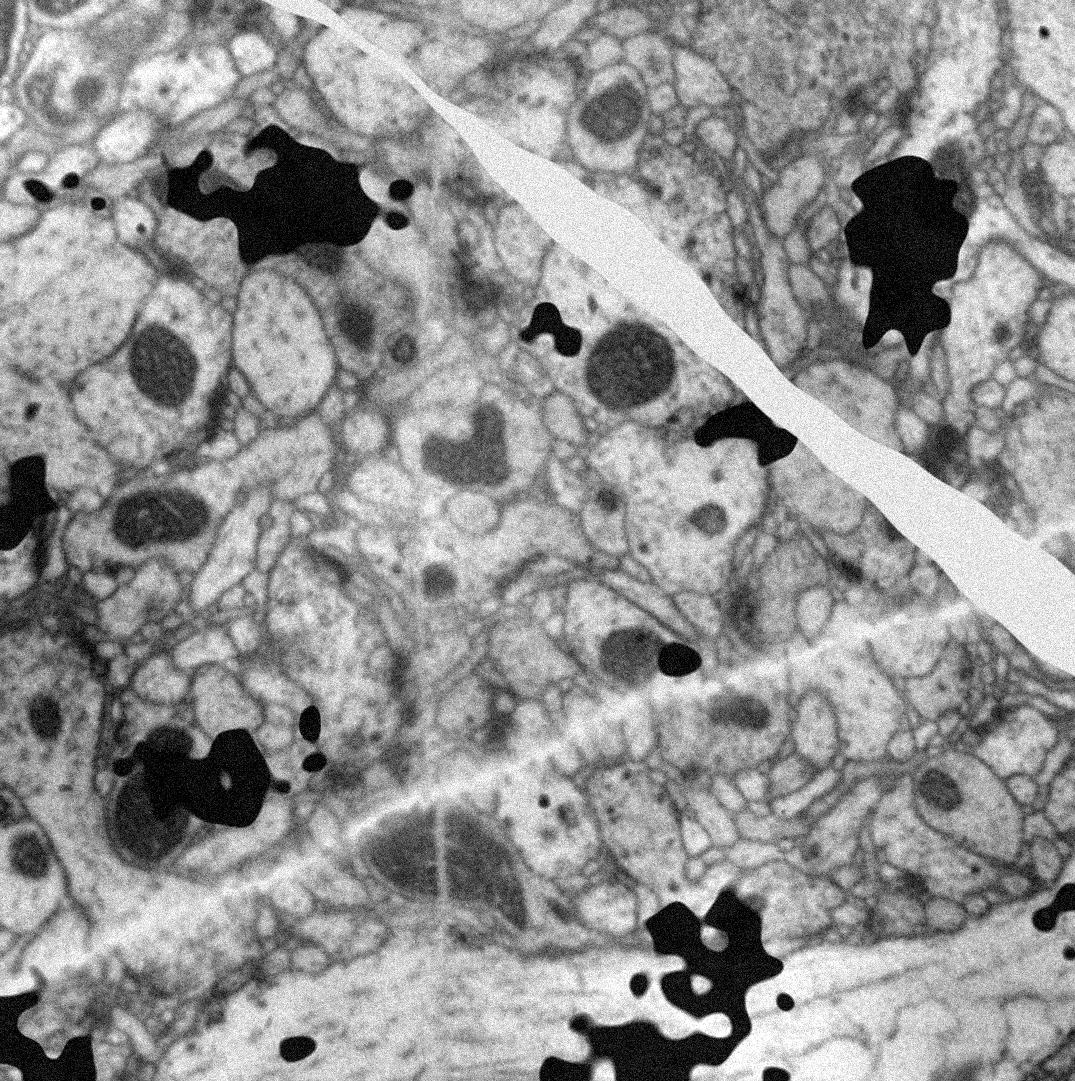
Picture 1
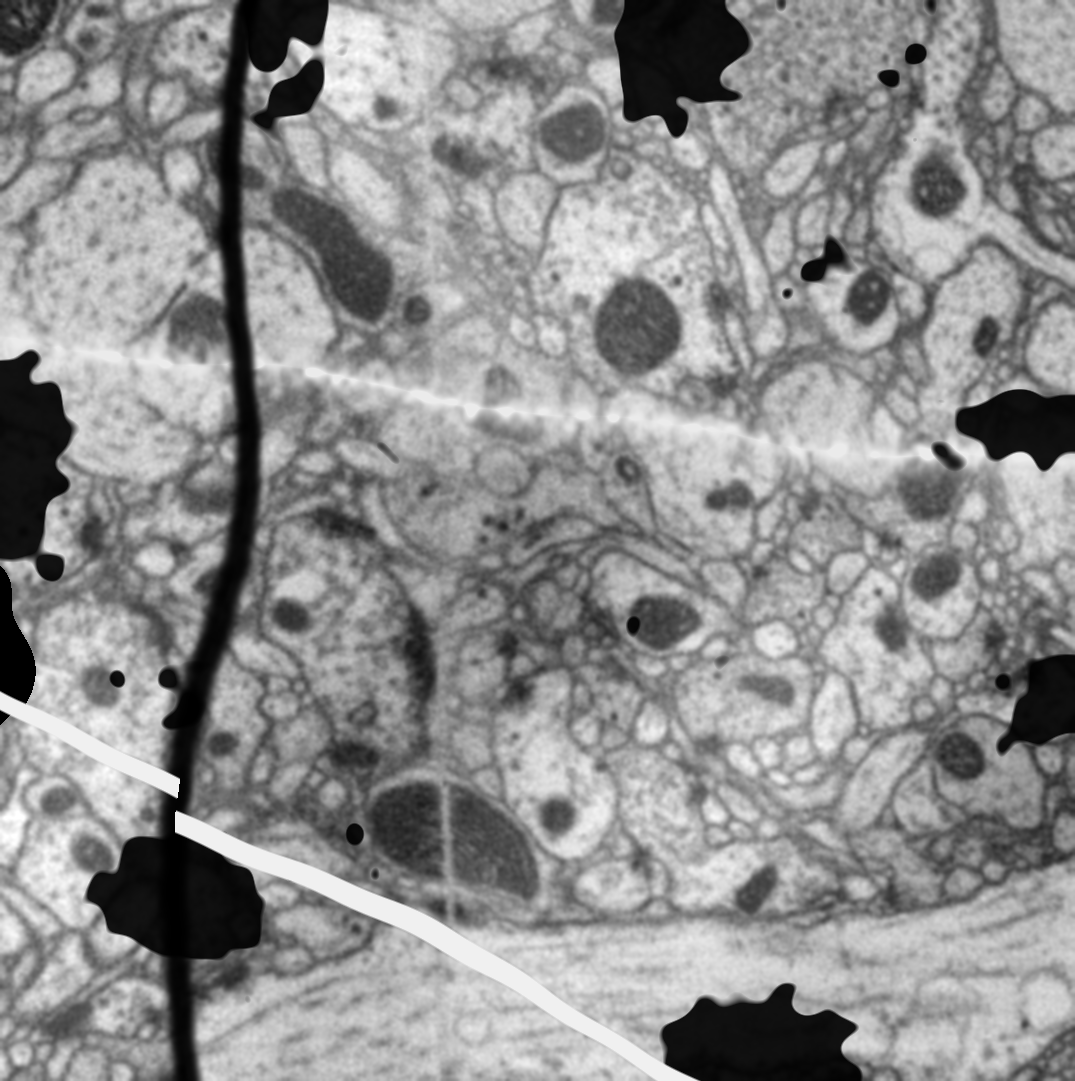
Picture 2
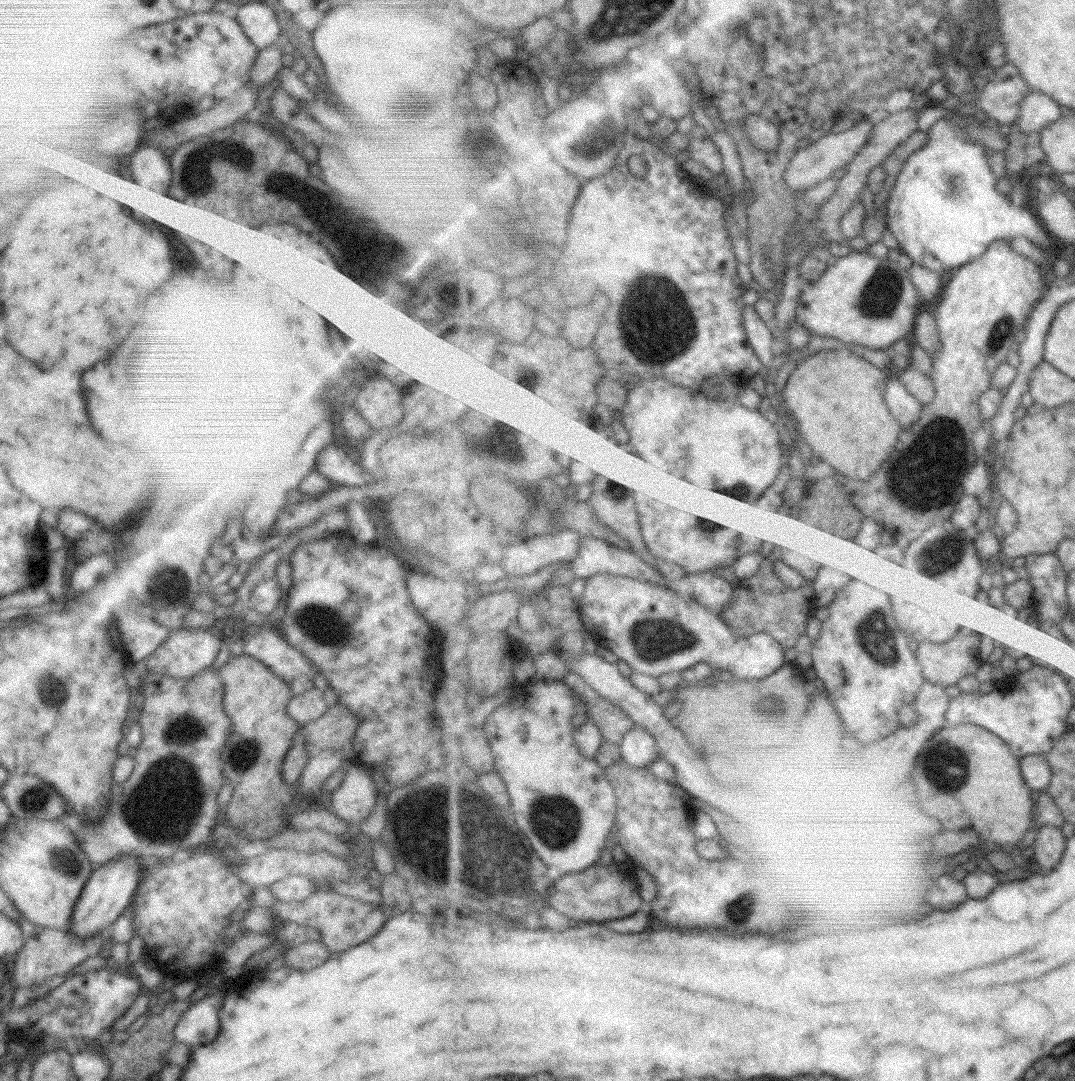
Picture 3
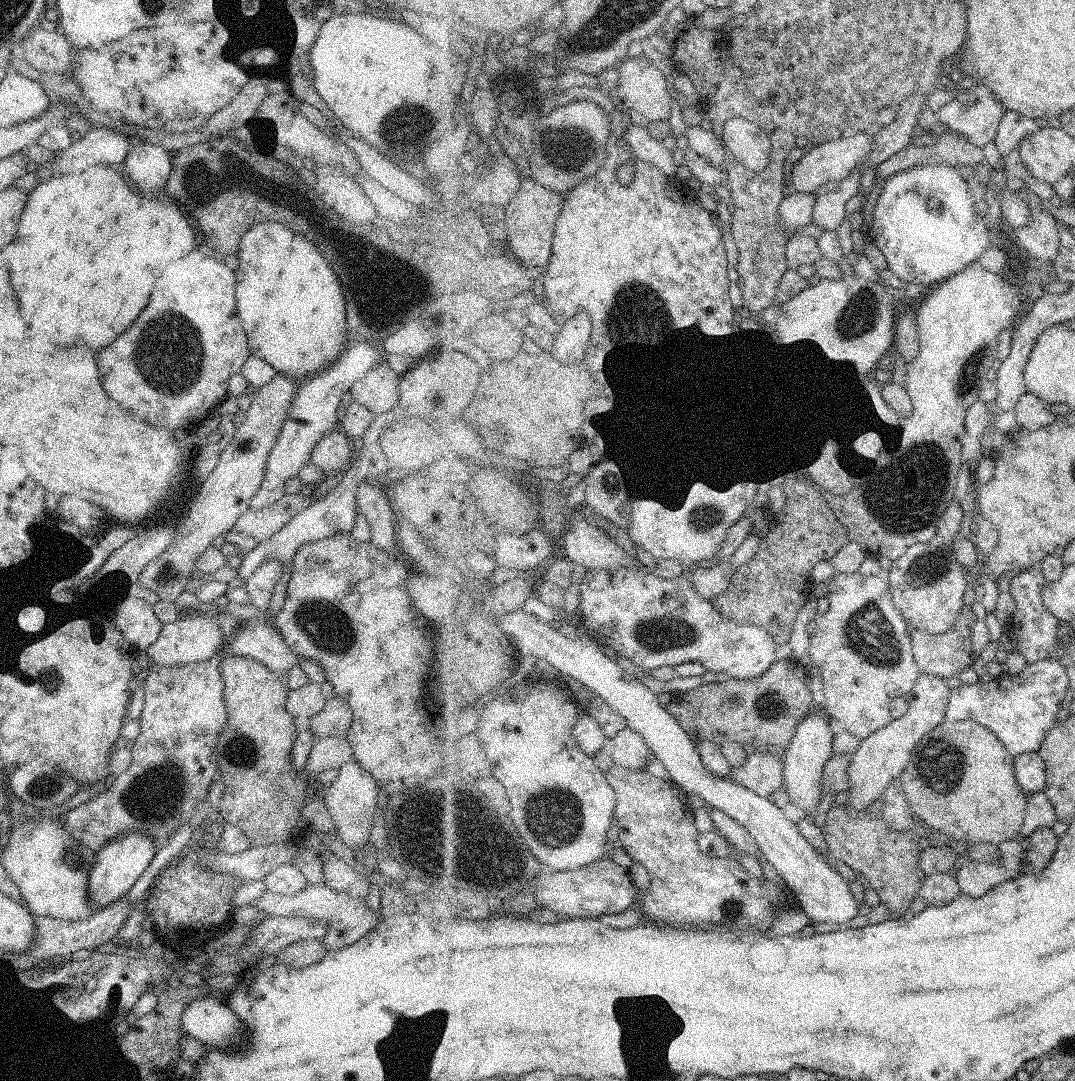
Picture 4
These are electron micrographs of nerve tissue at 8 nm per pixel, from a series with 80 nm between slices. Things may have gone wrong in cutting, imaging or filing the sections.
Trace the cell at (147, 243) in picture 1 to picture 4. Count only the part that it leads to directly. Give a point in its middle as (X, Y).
(149, 165)

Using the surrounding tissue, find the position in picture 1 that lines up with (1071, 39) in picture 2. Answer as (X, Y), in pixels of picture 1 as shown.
(1073, 53)

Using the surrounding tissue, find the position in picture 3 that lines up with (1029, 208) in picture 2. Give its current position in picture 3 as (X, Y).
(1049, 202)

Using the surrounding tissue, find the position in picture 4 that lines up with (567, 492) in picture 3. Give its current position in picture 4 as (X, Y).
(567, 485)

